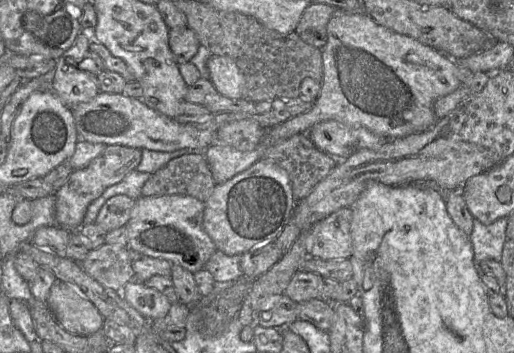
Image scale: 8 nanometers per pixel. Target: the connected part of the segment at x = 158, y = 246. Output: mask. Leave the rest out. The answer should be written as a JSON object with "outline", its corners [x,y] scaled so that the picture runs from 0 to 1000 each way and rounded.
{"outline":[[[272,555],[245,632],[249,703],[280,722],[321,734],[379,776],[399,759],[422,703],[395,643],[399,578],[374,555]]]}

